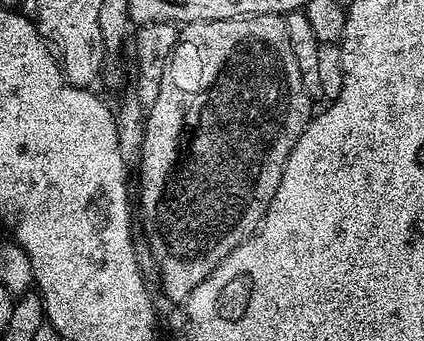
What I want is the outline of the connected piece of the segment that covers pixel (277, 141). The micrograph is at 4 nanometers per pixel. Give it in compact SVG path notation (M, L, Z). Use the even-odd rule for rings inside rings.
M243 16L241 20L208 20L190 22L181 29L177 44L166 61L163 78L156 104L148 116L146 133L140 157L142 166L142 216L146 219L146 232L150 235L150 256L158 267L158 280L162 283L162 292L167 301L188 298L188 294L204 282L220 266L220 262L236 250L246 239L253 236L258 225L266 216L268 206L276 194L276 186L280 186L280 178L284 174L284 162L288 162L288 154L292 154L292 146L304 134L312 119L312 101L304 90L300 78L300 66L296 66L296 54L292 54L292 42L288 42L286 21L281 16Z

